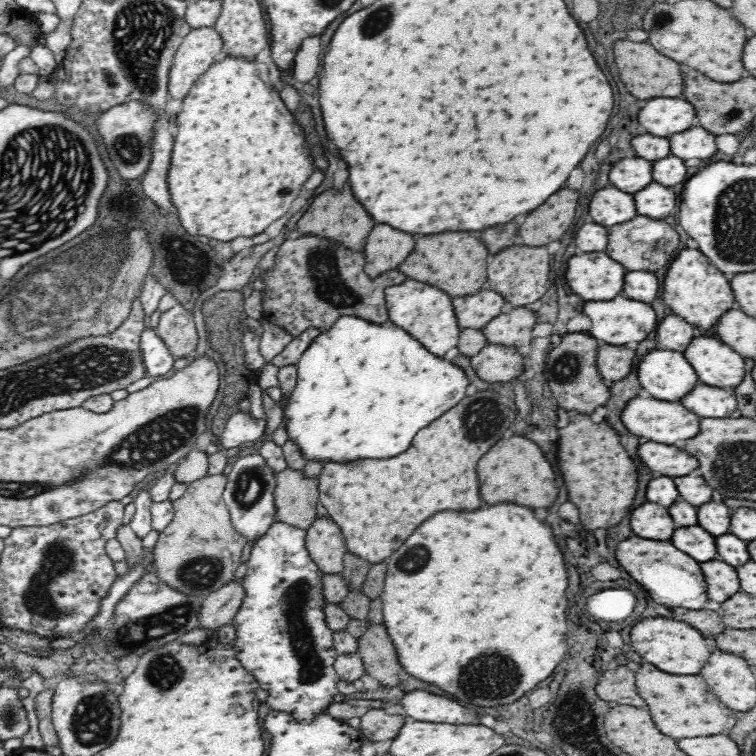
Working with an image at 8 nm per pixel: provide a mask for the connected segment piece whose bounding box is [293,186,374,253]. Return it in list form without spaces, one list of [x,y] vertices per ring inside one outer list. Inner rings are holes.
[[[346,186],[341,191],[332,187],[319,194],[302,215],[296,225],[294,236],[314,235],[340,243],[346,249],[352,251],[362,251],[364,253],[366,238],[374,228],[374,220],[368,216],[360,202],[356,202],[350,186]]]

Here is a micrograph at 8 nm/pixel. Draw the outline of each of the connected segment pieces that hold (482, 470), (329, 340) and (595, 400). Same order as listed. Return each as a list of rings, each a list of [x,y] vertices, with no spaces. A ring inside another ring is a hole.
[[[512,436],[510,440],[496,442],[488,454],[480,458],[478,478],[480,484],[484,484],[480,486],[480,496],[488,506],[496,502],[516,502],[526,508],[550,508],[558,496],[556,476],[550,462],[534,442],[522,436]]]
[[[344,316],[340,318],[334,326],[327,331],[321,333],[310,343],[310,346],[302,353],[300,360],[297,362],[297,383],[289,397],[286,406],[282,413],[282,422],[285,424],[288,440],[294,441],[294,445],[302,451],[302,457],[307,462],[318,461],[324,464],[329,462],[342,463],[342,465],[349,465],[354,461],[362,459],[384,459],[392,458],[396,454],[402,454],[404,450],[408,450],[408,446],[412,444],[412,438],[416,436],[418,430],[430,426],[432,414],[436,418],[440,418],[442,414],[446,414],[448,410],[456,406],[465,396],[469,382],[466,373],[446,359],[440,358],[424,348],[424,345],[416,341],[408,331],[404,331],[402,327],[395,326],[387,322],[379,326],[378,324],[371,324],[356,316]]]
[[[576,333],[564,335],[561,342],[551,348],[545,377],[547,386],[560,407],[590,414],[598,406],[604,406],[606,400],[610,398],[609,387],[604,385],[602,375],[596,368],[596,348],[598,348],[598,342],[592,336]]]

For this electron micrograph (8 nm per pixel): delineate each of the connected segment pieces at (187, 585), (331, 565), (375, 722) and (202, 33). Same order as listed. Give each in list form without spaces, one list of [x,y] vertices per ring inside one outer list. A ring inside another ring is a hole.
[[[221,474],[206,475],[191,482],[182,497],[173,502],[174,514],[170,524],[162,534],[159,534],[158,542],[155,545],[152,559],[155,562],[157,575],[160,581],[172,587],[180,593],[198,594],[207,597],[212,591],[217,591],[220,587],[233,581],[234,572],[240,565],[240,556],[246,538],[233,530],[230,523],[230,513],[228,507],[222,499],[222,492],[226,486],[226,477]]]
[[[319,517],[306,529],[307,546],[312,561],[318,570],[325,574],[341,574],[343,572],[344,555],[347,553],[346,541],[340,527],[331,517]]]
[[[369,709],[360,718],[359,732],[362,740],[373,743],[383,740],[393,740],[400,732],[400,728],[408,719],[405,715],[390,715],[384,710]]]
[[[214,27],[192,29],[176,49],[173,64],[169,71],[168,94],[174,100],[183,100],[192,88],[192,85],[204,74],[209,66],[222,62],[226,57],[222,51],[222,37],[218,35]]]

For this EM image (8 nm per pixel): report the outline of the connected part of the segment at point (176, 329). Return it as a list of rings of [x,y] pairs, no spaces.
[[[177,305],[160,316],[156,330],[157,336],[168,347],[174,362],[187,358],[196,350],[198,344],[198,329],[196,329],[192,314],[186,312],[185,306]]]

